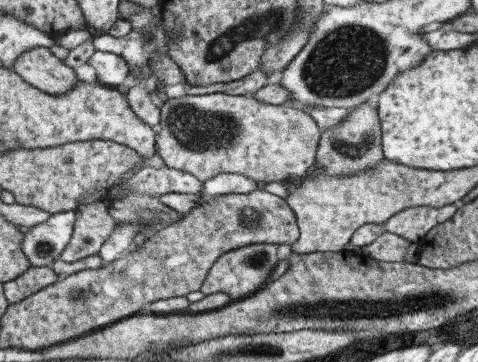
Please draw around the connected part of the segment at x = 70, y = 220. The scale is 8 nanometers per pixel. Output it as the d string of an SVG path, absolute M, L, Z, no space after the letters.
M75 211L50 214L46 221L23 233L20 249L31 267L50 267L53 260L60 259L72 235L75 215Z

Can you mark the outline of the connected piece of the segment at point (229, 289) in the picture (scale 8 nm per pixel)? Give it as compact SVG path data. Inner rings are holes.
M253 243L230 250L218 256L217 260L208 268L199 292L204 295L224 292L231 302L243 299L264 286L269 274L277 268L278 264L276 244Z

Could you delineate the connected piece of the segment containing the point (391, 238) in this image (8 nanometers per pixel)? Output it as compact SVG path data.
M382 232L373 242L361 246L359 253L377 261L399 262L404 261L405 251L409 245L411 245L409 240L397 234Z

